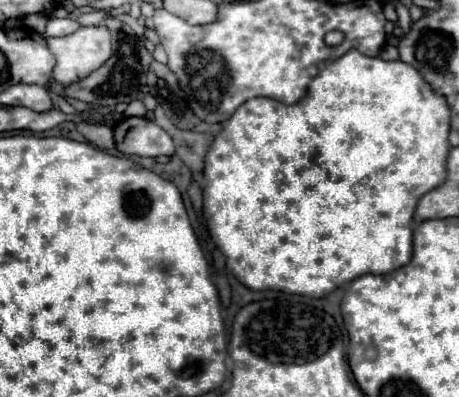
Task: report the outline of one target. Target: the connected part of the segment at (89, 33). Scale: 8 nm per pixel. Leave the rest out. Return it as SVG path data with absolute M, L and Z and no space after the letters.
M79 27L67 37L49 37L49 51L55 55L57 65L53 69L53 79L61 85L73 85L97 71L111 57L111 37L107 27Z

